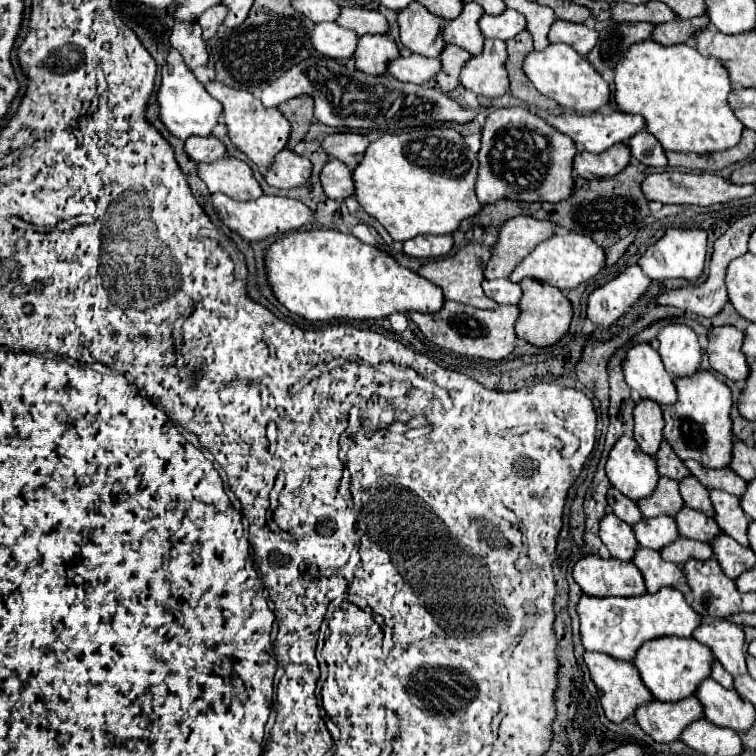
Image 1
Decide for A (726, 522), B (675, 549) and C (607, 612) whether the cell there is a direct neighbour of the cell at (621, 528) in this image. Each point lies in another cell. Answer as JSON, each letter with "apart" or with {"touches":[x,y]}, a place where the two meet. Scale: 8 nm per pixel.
{"A":"apart","B":"apart","C":"apart"}

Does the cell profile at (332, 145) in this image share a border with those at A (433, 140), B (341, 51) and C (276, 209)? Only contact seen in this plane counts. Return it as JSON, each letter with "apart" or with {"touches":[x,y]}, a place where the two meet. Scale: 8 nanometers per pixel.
{"A":{"touches":[361,156]},"B":"apart","C":"apart"}

